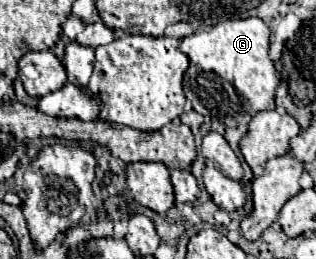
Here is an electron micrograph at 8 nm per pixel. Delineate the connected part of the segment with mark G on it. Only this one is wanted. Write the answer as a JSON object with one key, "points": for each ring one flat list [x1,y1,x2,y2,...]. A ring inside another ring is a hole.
{"points":[[261,18,225,20,211,30,197,30,181,40,179,50,189,58,183,92,195,112,217,118,227,126,239,126,249,124,257,112,275,108,273,92,279,78,269,58,269,28]]}

